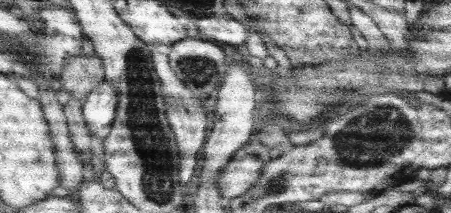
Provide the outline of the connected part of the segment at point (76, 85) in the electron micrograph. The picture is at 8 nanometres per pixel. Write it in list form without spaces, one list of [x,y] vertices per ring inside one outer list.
[[[74,55],[65,64],[60,73],[62,89],[69,93],[70,97],[80,99],[82,102],[97,85],[104,81],[102,61],[99,56]]]

